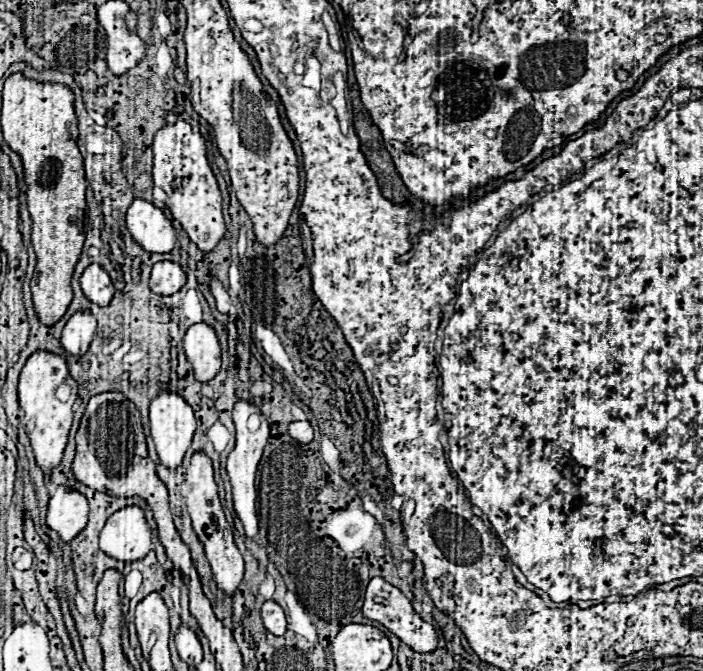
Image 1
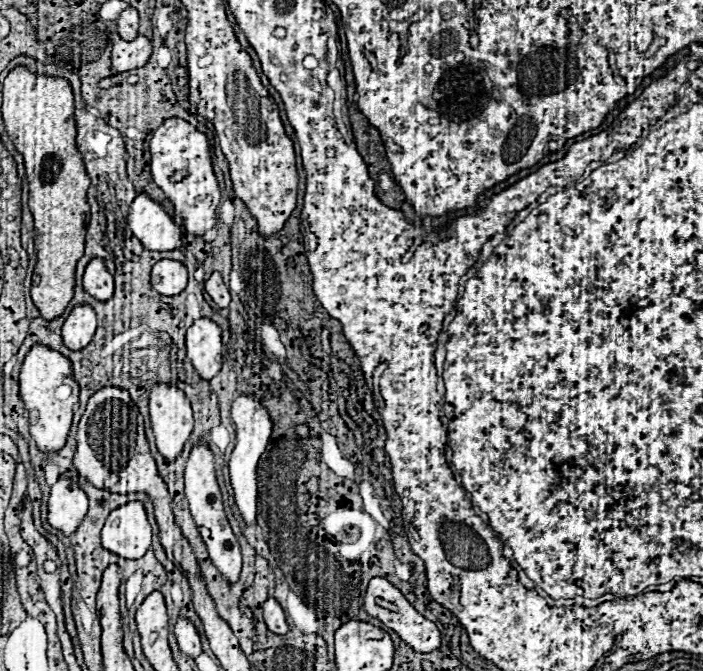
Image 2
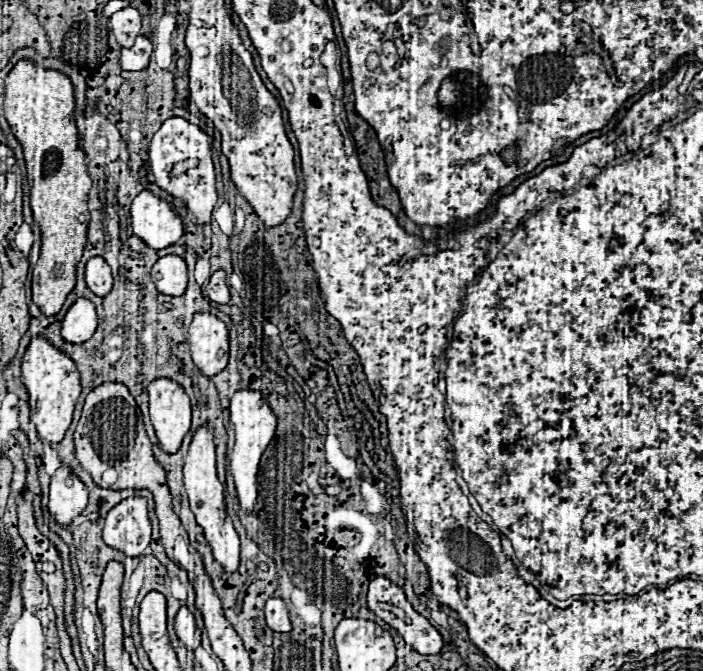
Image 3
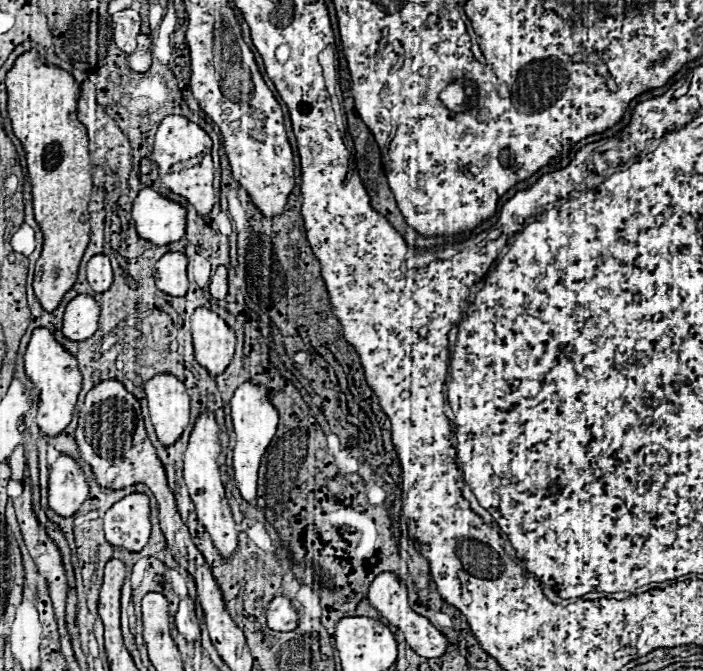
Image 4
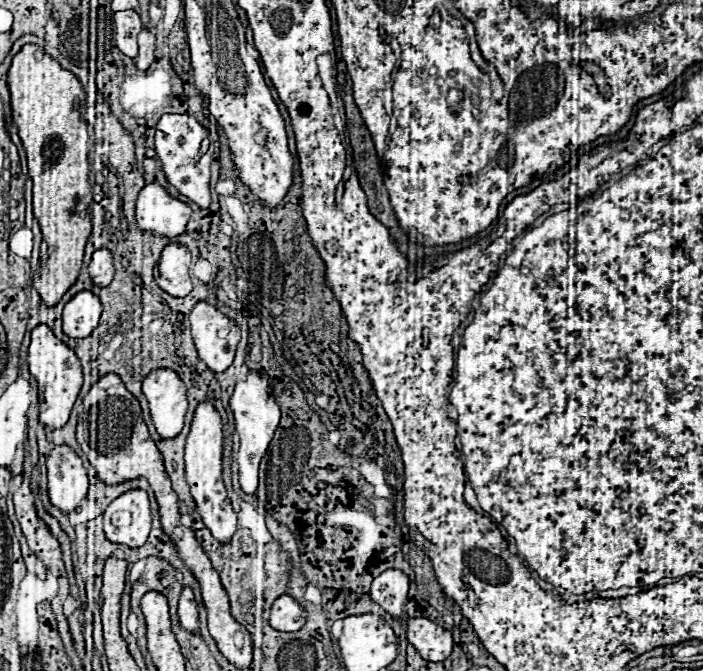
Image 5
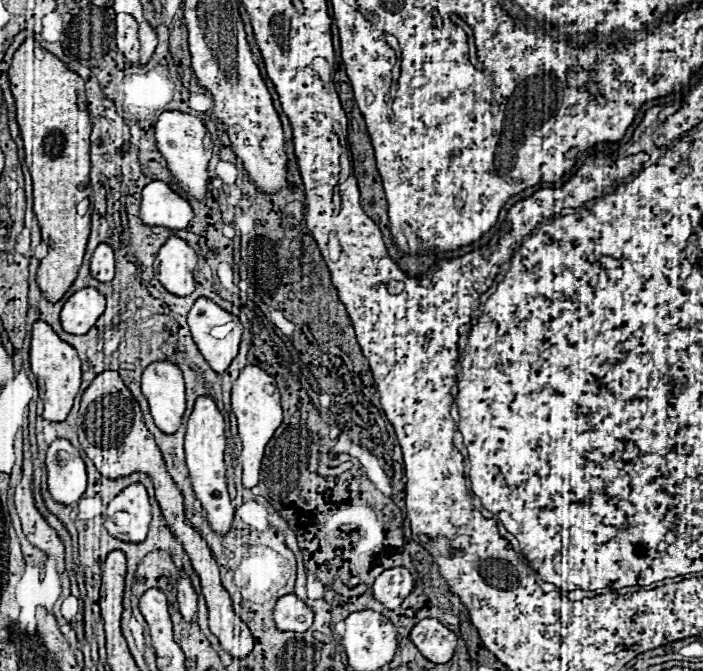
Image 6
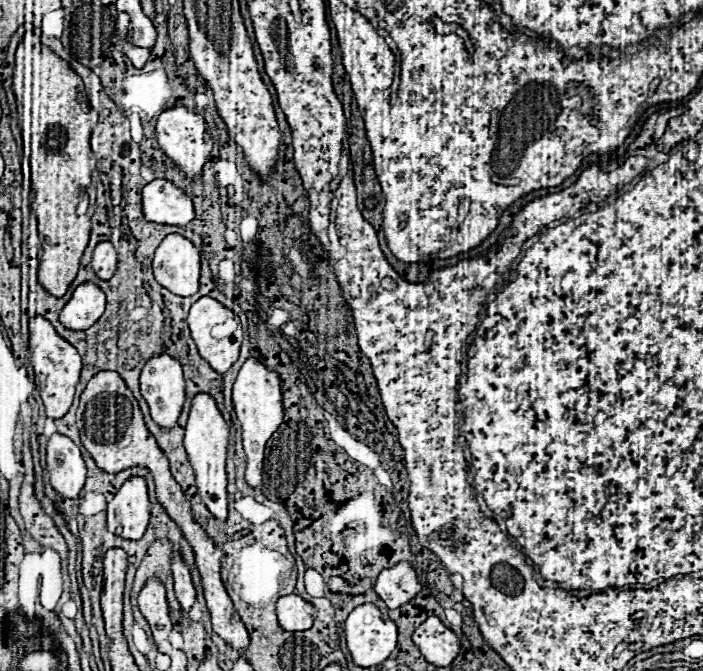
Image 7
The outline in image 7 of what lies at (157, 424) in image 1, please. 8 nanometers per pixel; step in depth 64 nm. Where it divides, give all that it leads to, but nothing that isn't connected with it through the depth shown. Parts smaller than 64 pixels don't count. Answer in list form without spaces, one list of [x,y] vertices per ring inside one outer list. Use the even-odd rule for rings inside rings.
[[[168,354],[152,356],[140,374],[140,392],[150,406],[154,422],[172,428],[184,406],[182,366]]]

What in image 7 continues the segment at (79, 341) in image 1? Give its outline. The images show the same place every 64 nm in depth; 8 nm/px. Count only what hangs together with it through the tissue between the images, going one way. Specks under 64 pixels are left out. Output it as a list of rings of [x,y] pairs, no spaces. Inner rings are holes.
[[[92,282],[80,284],[60,312],[60,322],[68,330],[86,330],[104,314],[106,294]]]

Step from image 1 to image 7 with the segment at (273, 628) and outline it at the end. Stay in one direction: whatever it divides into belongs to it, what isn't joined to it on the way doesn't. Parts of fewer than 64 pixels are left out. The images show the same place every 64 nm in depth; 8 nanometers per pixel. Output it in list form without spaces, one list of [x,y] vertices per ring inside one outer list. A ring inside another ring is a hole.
[[[288,594],[276,602],[276,614],[278,614],[278,622],[284,630],[298,632],[298,630],[312,628],[318,608],[310,602],[306,602],[298,594]]]

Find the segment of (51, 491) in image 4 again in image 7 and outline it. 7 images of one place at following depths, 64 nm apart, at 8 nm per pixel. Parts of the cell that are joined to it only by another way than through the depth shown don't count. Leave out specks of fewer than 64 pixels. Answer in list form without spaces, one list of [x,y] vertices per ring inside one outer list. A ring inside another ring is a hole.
[[[56,432],[48,440],[46,462],[52,488],[62,498],[78,498],[86,480],[86,464],[78,446],[68,436]]]

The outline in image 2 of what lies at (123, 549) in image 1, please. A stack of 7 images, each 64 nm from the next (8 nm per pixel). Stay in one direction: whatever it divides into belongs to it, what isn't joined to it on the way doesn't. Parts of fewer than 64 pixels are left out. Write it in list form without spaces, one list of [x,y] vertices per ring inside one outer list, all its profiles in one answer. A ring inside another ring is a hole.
[[[128,502],[112,510],[102,528],[102,546],[126,560],[142,558],[150,548],[150,538],[152,528],[142,502]]]

